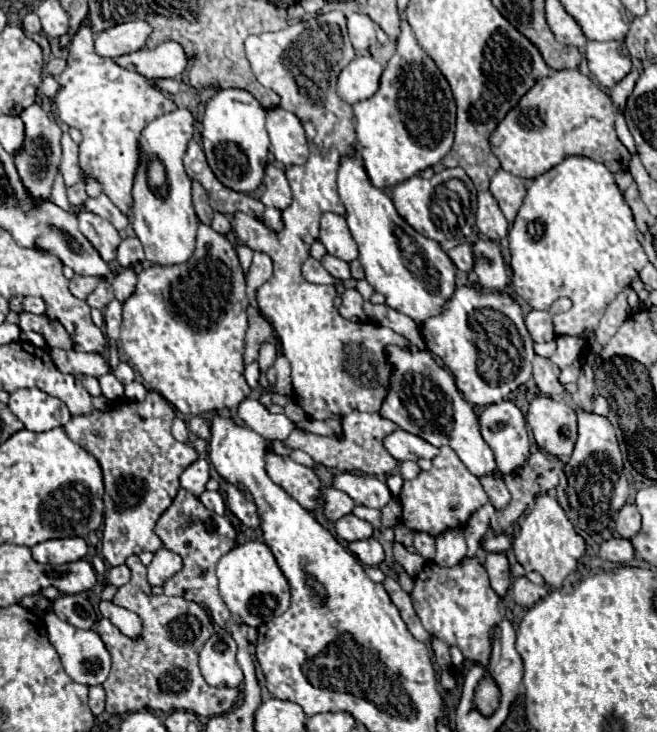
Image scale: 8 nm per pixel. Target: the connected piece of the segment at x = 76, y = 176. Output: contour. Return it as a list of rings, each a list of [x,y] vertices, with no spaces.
[[[70,134],[62,136],[62,162],[60,162],[60,172],[64,176],[66,186],[72,186],[82,180],[82,170],[78,164],[78,144],[70,138]]]

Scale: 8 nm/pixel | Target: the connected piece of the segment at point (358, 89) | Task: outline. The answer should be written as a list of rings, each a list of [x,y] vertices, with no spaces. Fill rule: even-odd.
[[[358,56],[338,76],[338,94],[344,102],[360,102],[370,98],[380,84],[384,66],[372,56]]]

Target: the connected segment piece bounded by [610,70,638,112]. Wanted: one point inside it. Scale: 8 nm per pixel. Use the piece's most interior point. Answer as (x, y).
(619, 94)

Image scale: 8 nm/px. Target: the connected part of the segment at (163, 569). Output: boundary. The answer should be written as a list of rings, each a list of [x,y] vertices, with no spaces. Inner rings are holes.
[[[160,548],[154,554],[154,560],[150,562],[148,572],[152,572],[152,576],[158,576],[158,584],[164,586],[164,582],[168,578],[172,578],[180,568],[182,568],[182,558],[178,558],[178,554],[174,554],[166,548]]]

